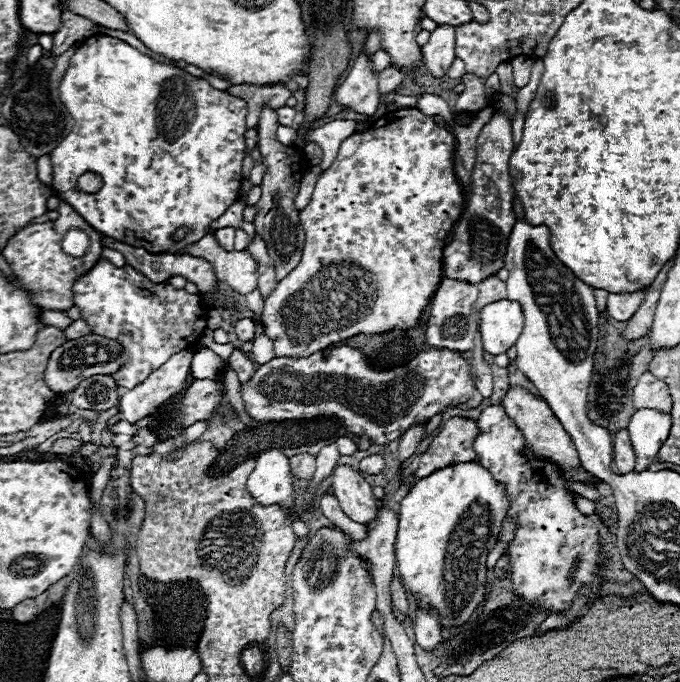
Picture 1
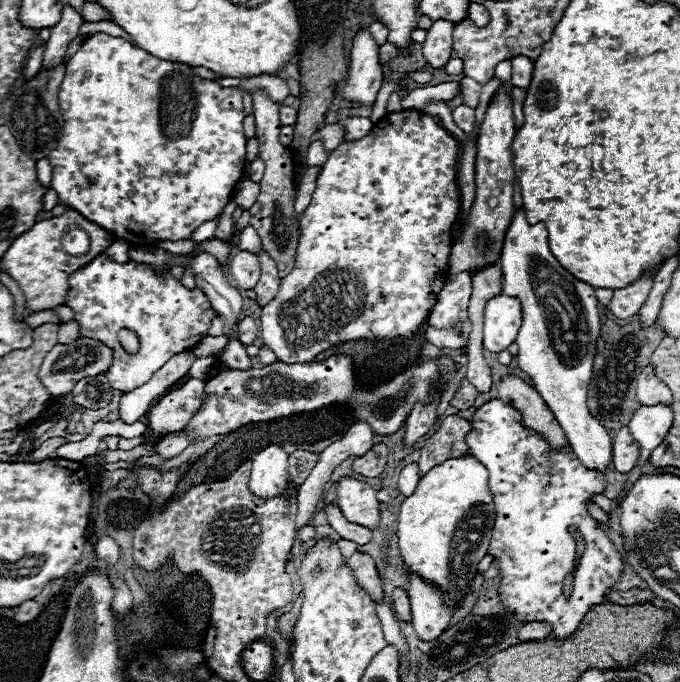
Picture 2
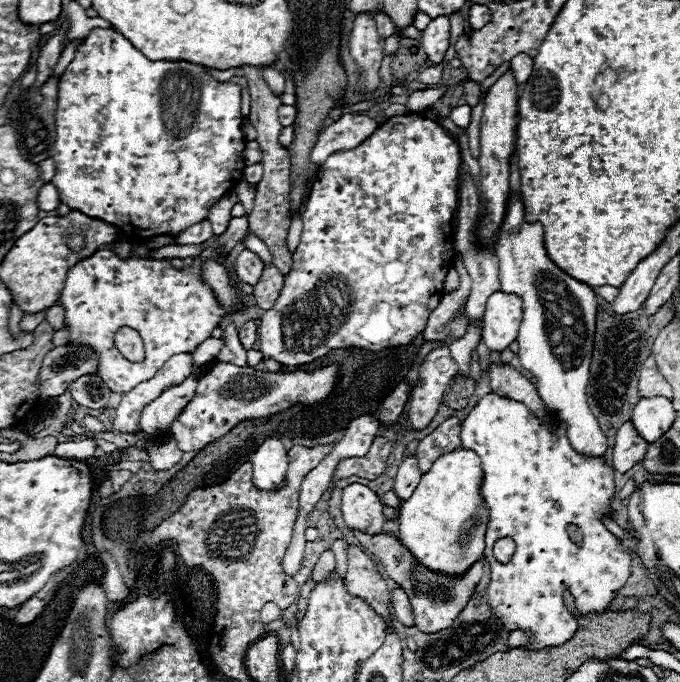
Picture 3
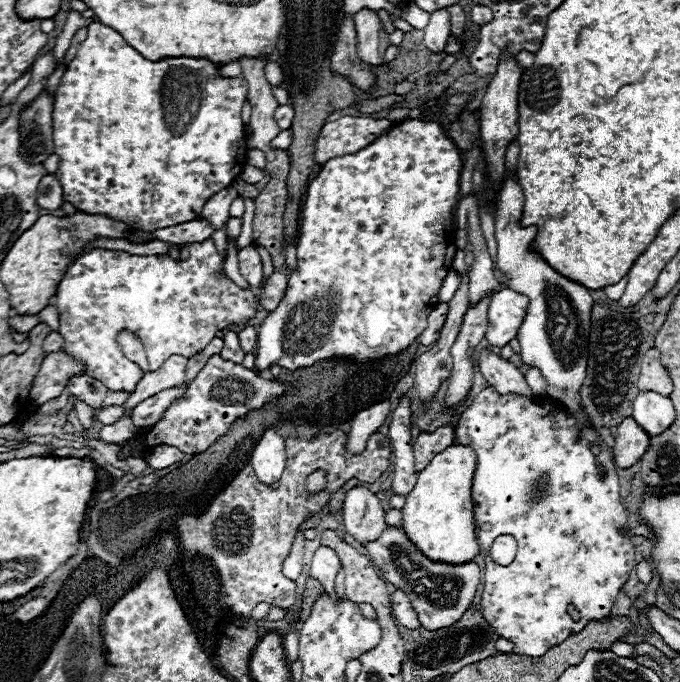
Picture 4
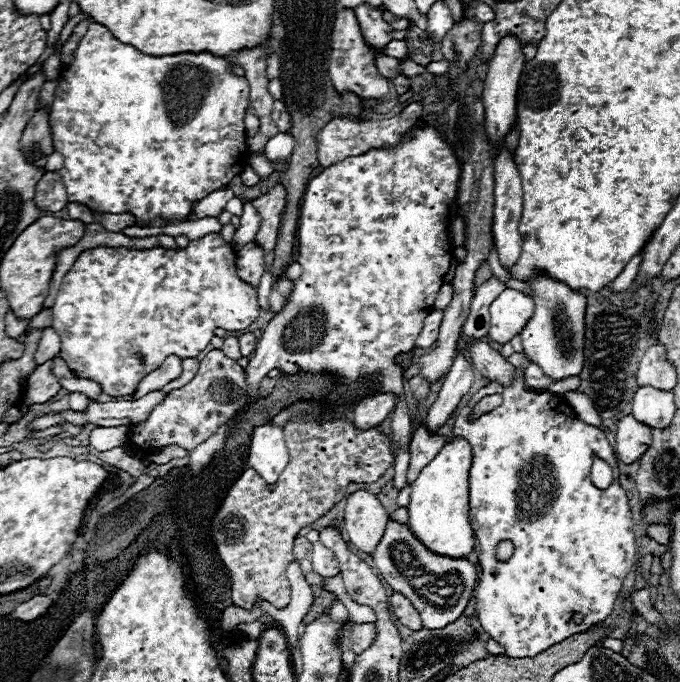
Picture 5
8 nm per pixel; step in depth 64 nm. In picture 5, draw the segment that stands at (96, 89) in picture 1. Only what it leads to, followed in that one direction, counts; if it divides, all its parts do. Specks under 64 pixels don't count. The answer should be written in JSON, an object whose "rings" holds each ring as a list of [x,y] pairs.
{"rings":[[[92,22],[88,26],[86,36],[80,40],[80,46],[76,48],[74,60],[68,66],[66,72],[60,72],[58,88],[54,92],[54,102],[50,108],[50,126],[54,134],[54,150],[64,156],[64,166],[58,170],[68,202],[84,204],[92,212],[110,212],[110,214],[124,214],[130,212],[136,216],[136,220],[142,226],[148,226],[152,218],[176,218],[184,220],[192,214],[194,202],[206,198],[210,192],[224,188],[234,176],[238,176],[248,162],[248,146],[246,146],[246,130],[244,130],[244,114],[250,108],[248,100],[248,82],[242,76],[234,76],[228,70],[230,62],[226,58],[216,58],[208,52],[200,54],[174,54],[174,56],[148,56],[136,50],[130,44],[122,44],[106,26]]]}

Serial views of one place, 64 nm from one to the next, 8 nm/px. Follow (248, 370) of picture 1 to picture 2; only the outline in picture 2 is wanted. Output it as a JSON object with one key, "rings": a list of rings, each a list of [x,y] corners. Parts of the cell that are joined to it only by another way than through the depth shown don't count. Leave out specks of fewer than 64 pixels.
{"rings":[[[230,338],[226,354],[220,356],[218,360],[220,360],[222,364],[226,364],[228,368],[234,368],[234,370],[250,370],[250,368],[252,368],[252,362],[250,362],[250,356],[246,354],[244,344],[240,344],[240,342],[234,340],[234,338]]]}

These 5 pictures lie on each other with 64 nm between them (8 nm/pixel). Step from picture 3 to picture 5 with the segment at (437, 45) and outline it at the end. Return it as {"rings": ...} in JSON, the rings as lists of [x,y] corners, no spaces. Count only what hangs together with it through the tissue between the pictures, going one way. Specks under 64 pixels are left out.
{"rings":[[[436,2],[430,10],[428,10],[428,36],[432,42],[442,42],[442,38],[448,34],[448,30],[452,28],[452,14],[448,10],[448,6],[444,2]]]}

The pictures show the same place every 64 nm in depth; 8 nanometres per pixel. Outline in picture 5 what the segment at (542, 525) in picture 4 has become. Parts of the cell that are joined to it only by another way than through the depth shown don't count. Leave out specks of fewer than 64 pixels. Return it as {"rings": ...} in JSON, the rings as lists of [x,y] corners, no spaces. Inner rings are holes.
{"rings":[[[518,368],[518,374],[516,374],[516,380],[512,386],[508,388],[502,388],[500,384],[496,382],[490,382],[488,386],[480,388],[472,400],[468,402],[466,408],[460,410],[460,414],[456,416],[456,424],[454,424],[454,436],[460,436],[464,438],[470,446],[472,446],[472,468],[470,468],[470,520],[472,520],[472,530],[474,530],[474,540],[476,540],[476,556],[478,556],[478,564],[480,564],[480,574],[478,574],[478,588],[474,592],[476,596],[476,614],[478,614],[478,620],[482,624],[482,628],[496,640],[500,642],[506,652],[504,656],[508,658],[532,658],[536,654],[542,654],[544,650],[548,650],[550,646],[554,644],[560,644],[564,638],[570,638],[572,634],[580,634],[584,630],[588,630],[590,626],[594,624],[600,624],[602,620],[606,620],[612,612],[612,606],[616,602],[616,596],[622,588],[622,582],[626,580],[628,572],[632,570],[634,566],[634,554],[632,554],[632,542],[634,542],[634,524],[632,524],[632,514],[630,514],[630,506],[628,506],[628,498],[626,498],[626,490],[620,486],[618,482],[618,476],[620,476],[620,470],[618,470],[618,460],[614,456],[614,450],[612,446],[608,444],[606,436],[602,430],[598,430],[596,426],[590,426],[582,420],[578,420],[576,412],[570,408],[570,404],[566,402],[564,396],[556,396],[552,392],[534,392],[532,388],[528,388],[524,384],[524,370]],[[490,394],[500,394],[502,396],[502,404],[498,408],[494,408],[492,412],[486,412],[482,416],[478,416],[476,420],[470,420],[470,414],[472,414],[472,408],[484,398],[484,396],[490,396]],[[594,456],[606,460],[612,468],[612,474],[614,474],[614,480],[608,488],[600,490],[592,484],[592,478],[590,478],[590,468],[592,468],[592,460]],[[500,540],[512,540],[514,542],[514,556],[508,560],[508,562],[498,562],[496,556],[494,556],[494,548]],[[570,612],[580,612],[584,618],[580,624],[576,624],[572,620],[572,614]]]}

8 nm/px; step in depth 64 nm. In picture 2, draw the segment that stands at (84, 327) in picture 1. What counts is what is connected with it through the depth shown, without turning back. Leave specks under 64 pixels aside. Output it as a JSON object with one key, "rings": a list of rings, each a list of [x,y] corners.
{"rings":[[[70,320],[70,322],[66,322],[66,324],[60,326],[60,330],[58,330],[58,342],[60,344],[68,344],[68,342],[76,340],[78,334],[80,334],[80,324],[74,322],[74,320]]]}

